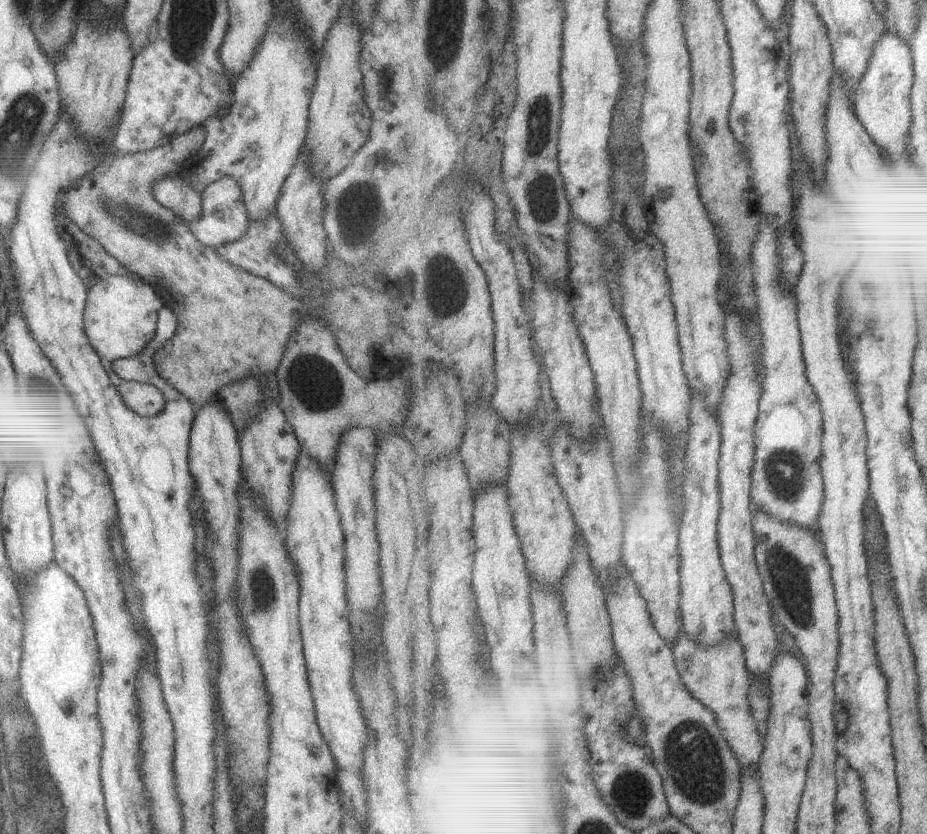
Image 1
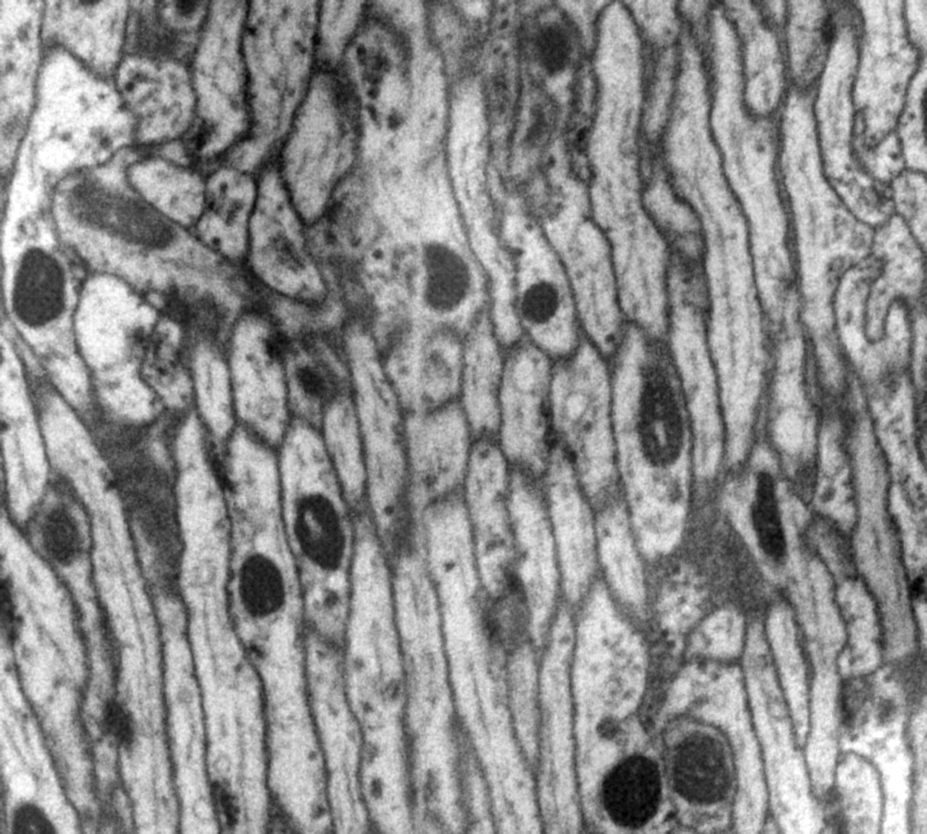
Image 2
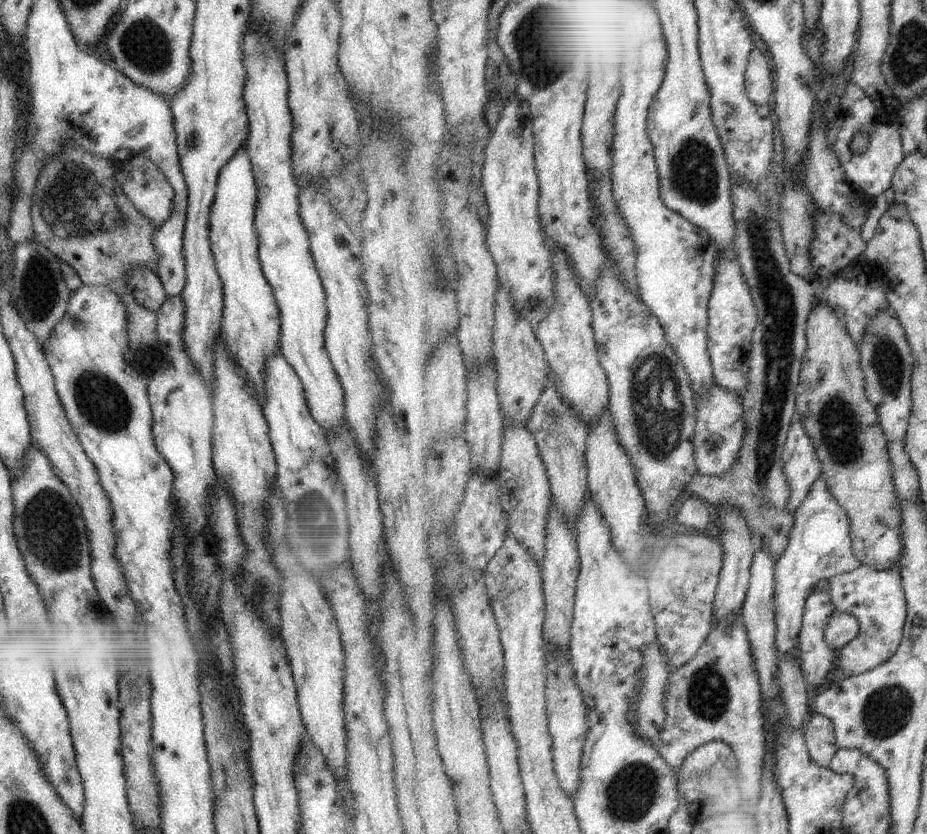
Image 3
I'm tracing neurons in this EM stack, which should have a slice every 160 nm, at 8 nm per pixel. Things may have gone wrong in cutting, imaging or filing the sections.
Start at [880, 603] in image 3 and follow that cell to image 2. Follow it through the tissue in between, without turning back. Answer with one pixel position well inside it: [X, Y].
[865, 655]

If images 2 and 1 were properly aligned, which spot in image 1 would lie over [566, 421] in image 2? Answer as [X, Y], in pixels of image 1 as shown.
[566, 421]

